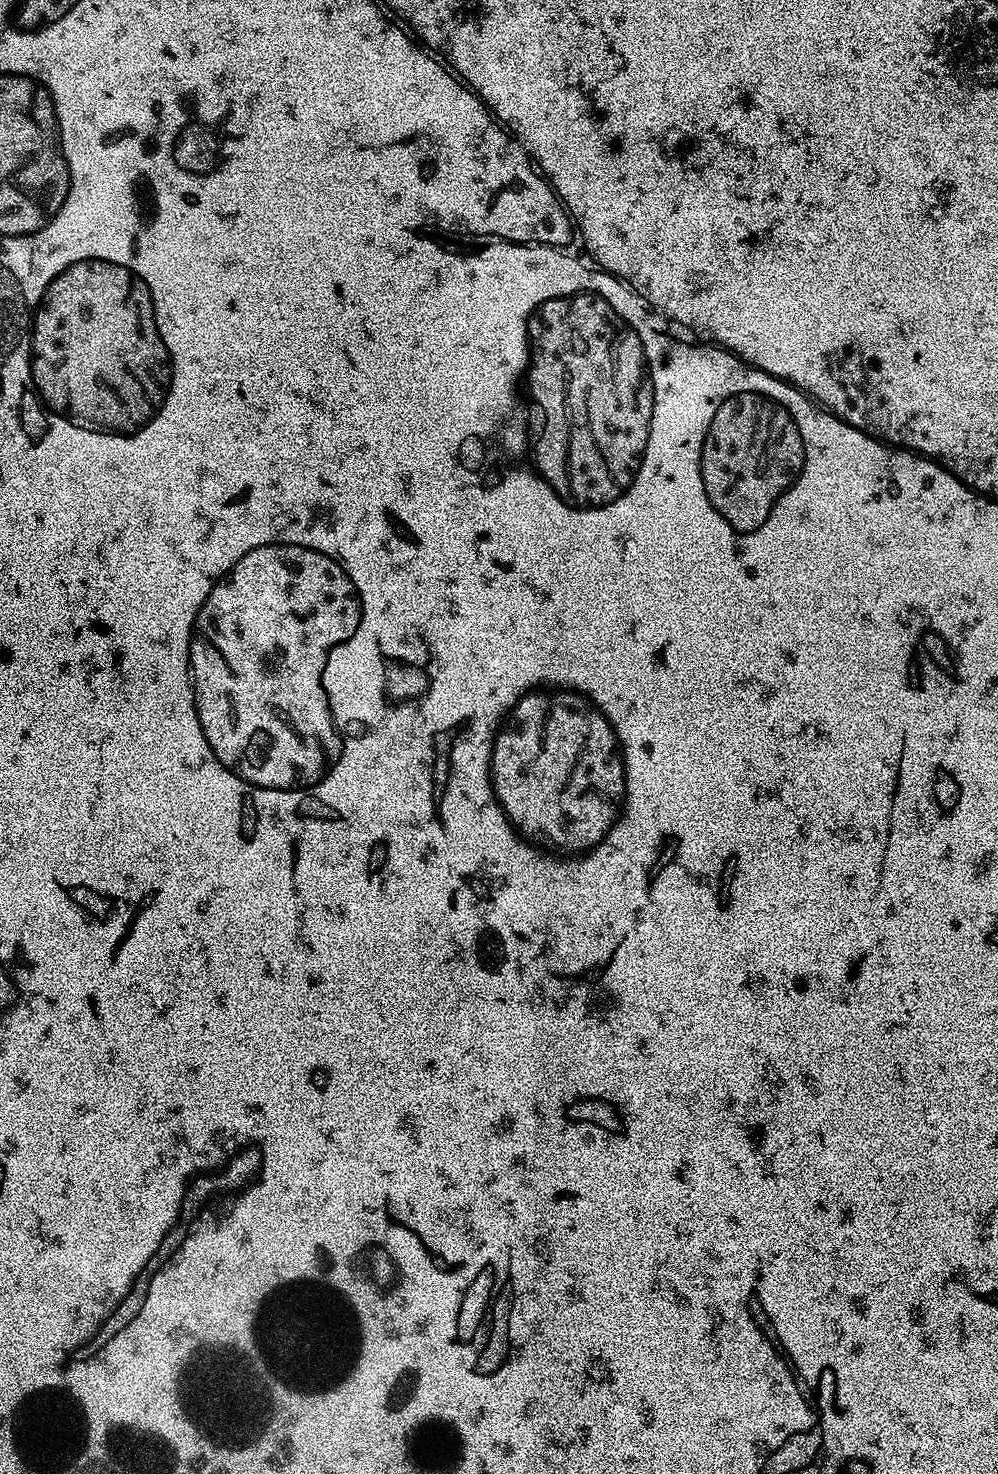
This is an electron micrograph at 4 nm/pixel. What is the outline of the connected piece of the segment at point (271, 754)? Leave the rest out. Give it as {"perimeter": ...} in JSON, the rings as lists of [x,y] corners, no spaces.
{"perimeter":[[[267,544],[250,550],[250,554],[242,557],[230,571],[221,578],[210,590],[206,602],[196,619],[196,627],[192,633],[192,645],[188,655],[188,663],[192,673],[192,691],[196,693],[196,709],[202,730],[206,734],[206,742],[214,750],[214,754],[236,776],[241,776],[247,784],[256,788],[273,788],[274,790],[309,789],[318,786],[325,778],[330,778],[336,768],[340,768],[340,759],[348,735],[340,726],[340,718],[334,718],[336,708],[332,704],[330,694],[326,687],[324,671],[326,658],[332,649],[339,644],[352,640],[354,634],[360,631],[361,605],[358,603],[356,584],[326,554],[316,552],[313,548],[303,548],[297,544]]]}

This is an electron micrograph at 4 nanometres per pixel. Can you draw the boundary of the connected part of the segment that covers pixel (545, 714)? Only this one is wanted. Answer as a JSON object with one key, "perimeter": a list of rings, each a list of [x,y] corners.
{"perimeter":[[[533,690],[521,696],[510,709],[506,723],[492,741],[490,775],[496,800],[517,833],[531,838],[537,845],[553,848],[556,845],[556,695],[552,691]]]}

